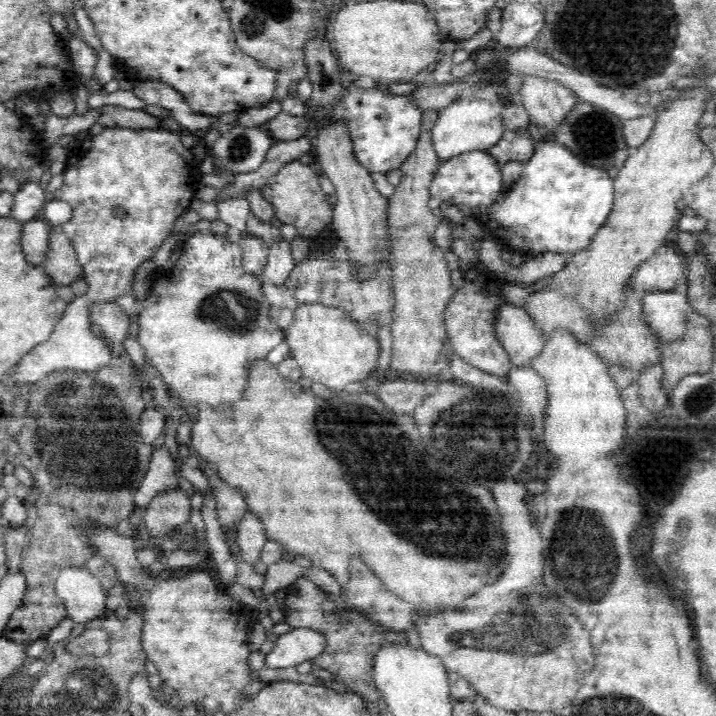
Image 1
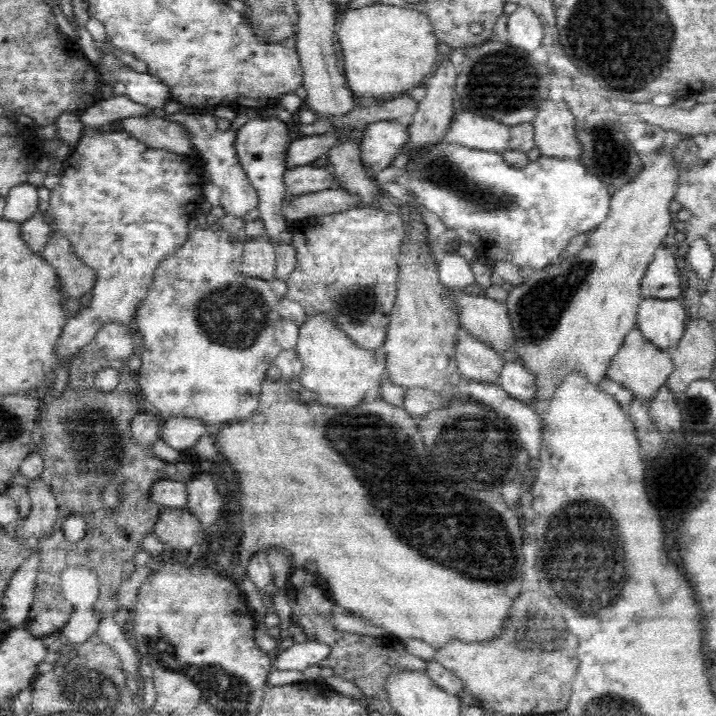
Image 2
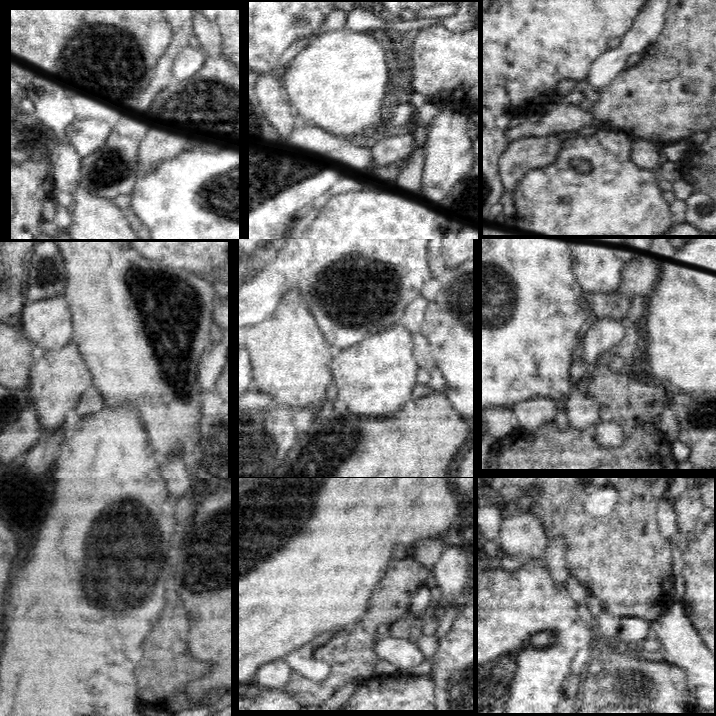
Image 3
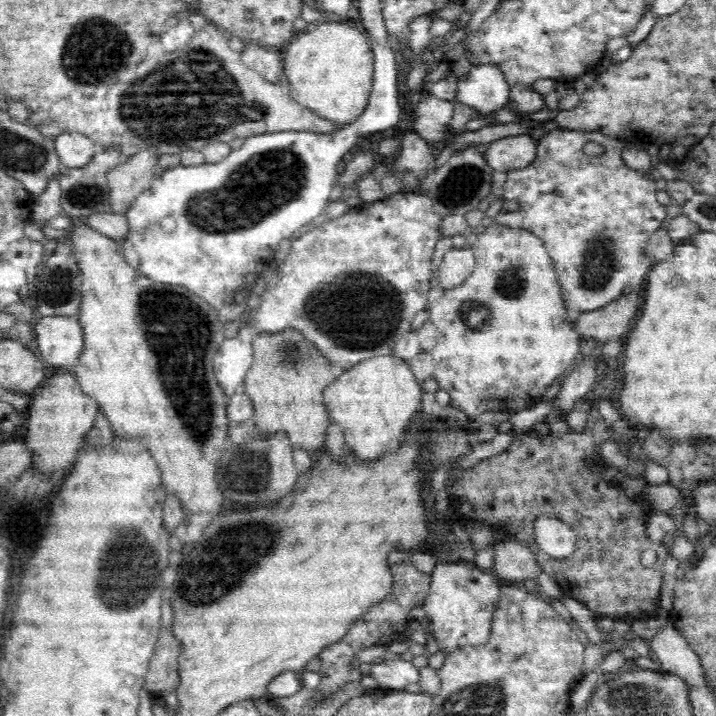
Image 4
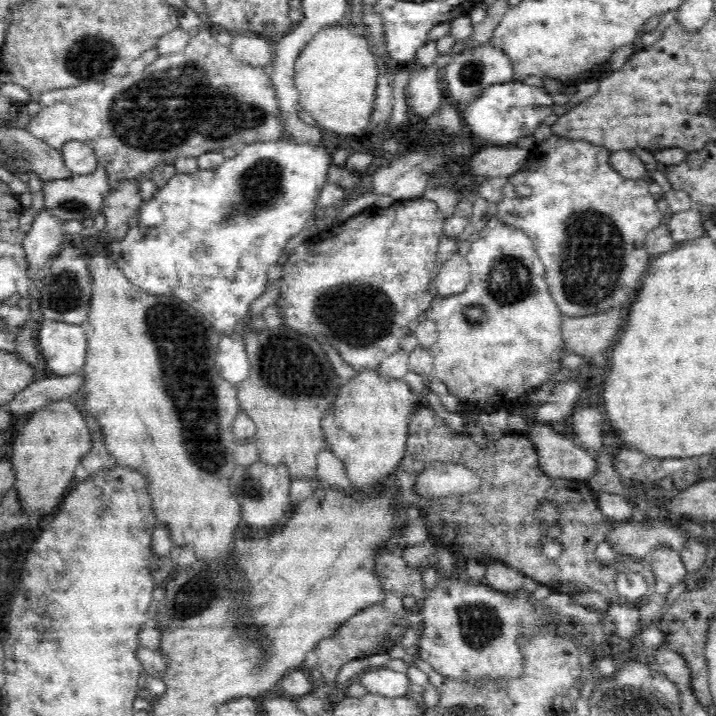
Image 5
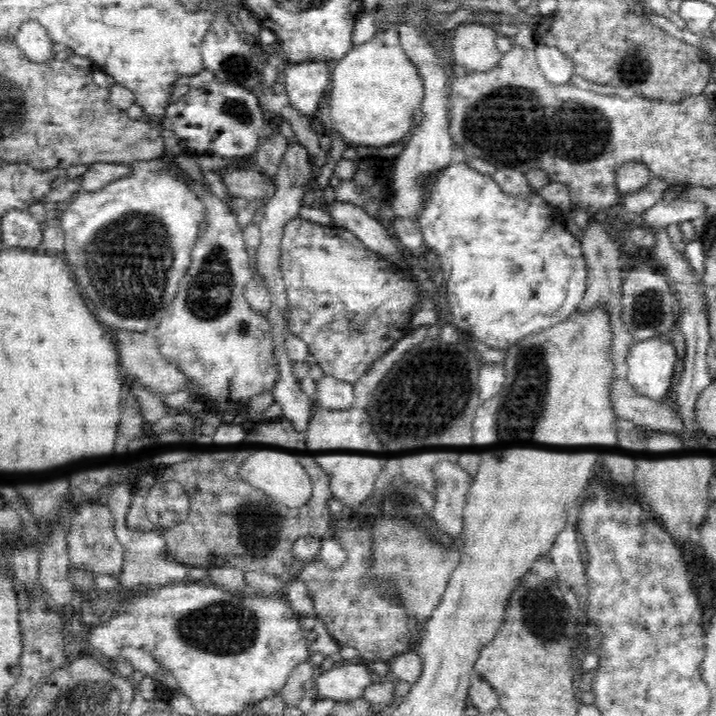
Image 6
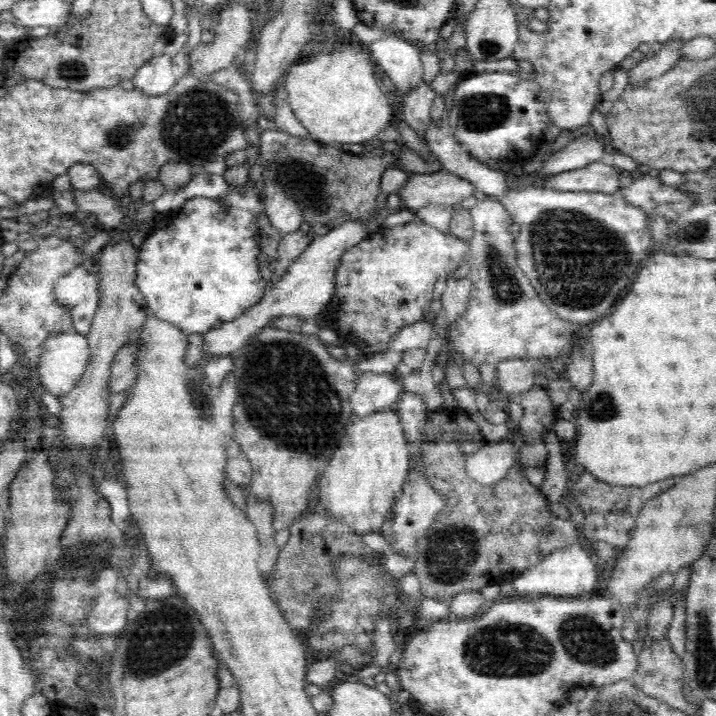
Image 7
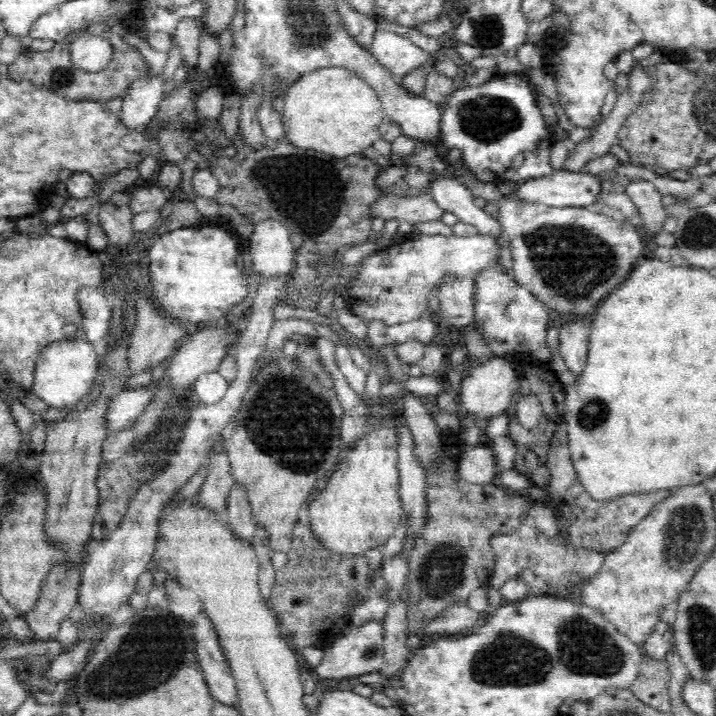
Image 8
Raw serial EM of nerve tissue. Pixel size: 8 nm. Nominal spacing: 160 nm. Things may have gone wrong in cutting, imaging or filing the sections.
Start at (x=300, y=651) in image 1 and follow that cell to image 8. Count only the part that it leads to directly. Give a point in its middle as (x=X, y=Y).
(x=346, y=714)

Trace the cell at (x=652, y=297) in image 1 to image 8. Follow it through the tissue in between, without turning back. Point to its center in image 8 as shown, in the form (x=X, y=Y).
(x=65, y=372)

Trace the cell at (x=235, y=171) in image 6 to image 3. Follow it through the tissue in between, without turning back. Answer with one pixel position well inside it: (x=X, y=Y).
(x=523, y=155)

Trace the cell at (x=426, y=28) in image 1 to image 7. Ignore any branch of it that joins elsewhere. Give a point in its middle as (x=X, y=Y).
(x=337, y=95)

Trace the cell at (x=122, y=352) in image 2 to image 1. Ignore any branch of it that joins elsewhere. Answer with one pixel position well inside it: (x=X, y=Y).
(x=114, y=323)

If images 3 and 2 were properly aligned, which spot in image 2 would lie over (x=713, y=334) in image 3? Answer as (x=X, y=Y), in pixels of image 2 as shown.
(x=9, y=354)

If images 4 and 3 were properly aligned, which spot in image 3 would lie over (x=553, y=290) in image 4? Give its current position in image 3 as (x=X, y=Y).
(x=561, y=268)

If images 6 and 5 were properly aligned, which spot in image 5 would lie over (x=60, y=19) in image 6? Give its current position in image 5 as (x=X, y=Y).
(x=655, y=14)

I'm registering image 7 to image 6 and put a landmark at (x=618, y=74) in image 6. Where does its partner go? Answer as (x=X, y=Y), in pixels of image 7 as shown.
(x=97, y=67)

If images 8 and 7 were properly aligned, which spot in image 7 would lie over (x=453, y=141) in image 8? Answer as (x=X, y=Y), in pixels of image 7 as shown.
(x=453, y=141)

